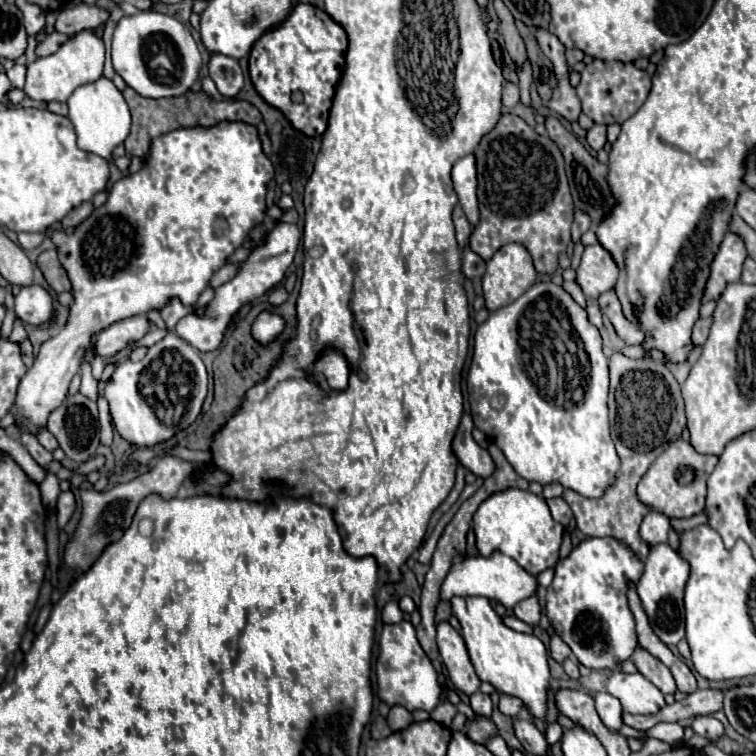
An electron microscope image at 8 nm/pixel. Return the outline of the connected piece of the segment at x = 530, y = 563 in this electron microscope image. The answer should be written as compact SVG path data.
M520 488L502 490L500 494L486 498L474 514L472 530L480 554L492 554L492 550L500 550L502 554L520 562L520 566L524 566L524 570L530 574L540 574L558 562L558 548L564 534L564 528L552 518L546 500L530 490Z

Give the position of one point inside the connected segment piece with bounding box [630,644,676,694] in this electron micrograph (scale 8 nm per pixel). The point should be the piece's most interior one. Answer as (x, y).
(650, 667)

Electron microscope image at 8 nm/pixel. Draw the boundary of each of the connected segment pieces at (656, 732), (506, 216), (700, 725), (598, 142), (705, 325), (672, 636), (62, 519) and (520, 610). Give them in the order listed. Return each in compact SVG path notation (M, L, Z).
M656 724L646 734L652 736L652 738L658 738L658 740L672 744L672 742L683 738L684 728L680 724Z
M504 114L498 124L486 136L482 136L478 148L474 150L474 156L478 168L480 224L472 230L470 236L472 250L488 260L500 246L508 242L520 242L530 250L536 270L540 274L552 276L552 272L558 268L558 254L566 252L566 246L570 244L570 232L552 230L552 222L572 222L574 216L574 208L570 212L570 190L558 146L548 136L536 134L536 130L528 126L520 116Z
M696 716L692 722L692 730L710 742L716 742L724 734L722 722L716 720L714 716Z
M594 124L594 126L588 130L586 140L588 140L588 144L590 144L594 150L604 148L604 144L606 144L606 126L604 126L604 124Z
M700 318L694 328L692 328L692 346L702 346L708 338L708 330L710 330L710 324L712 324L712 318Z
M658 544L650 548L648 558L644 560L644 572L638 580L638 596L642 608L648 616L650 628L666 644L678 644L684 638L684 582L688 580L688 562L670 548L670 544Z
M62 492L58 498L58 528L64 528L64 524L70 520L72 512L76 508L76 500L72 496L72 492Z
M532 596L532 598L528 598L528 602L520 602L520 606L514 606L514 614L518 620L522 620L530 626L536 626L540 620L540 614L542 614L542 610L538 606L538 598Z

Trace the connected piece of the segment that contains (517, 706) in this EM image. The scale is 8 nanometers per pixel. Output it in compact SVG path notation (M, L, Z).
M500 694L500 704L498 704L498 710L502 714L508 714L508 716L514 716L514 718L522 718L524 716L524 706L518 698L514 696L506 696L506 694Z

